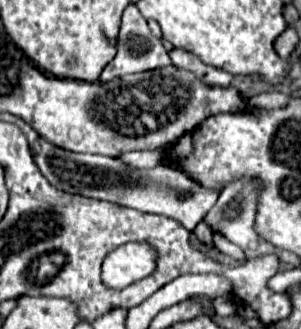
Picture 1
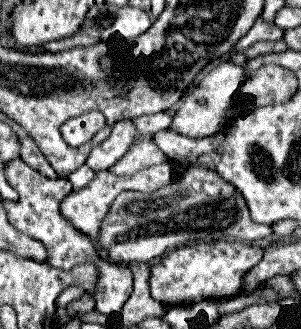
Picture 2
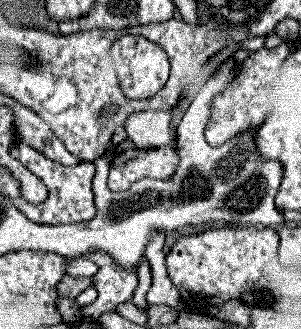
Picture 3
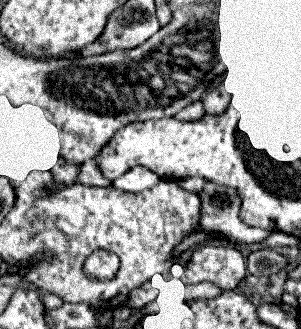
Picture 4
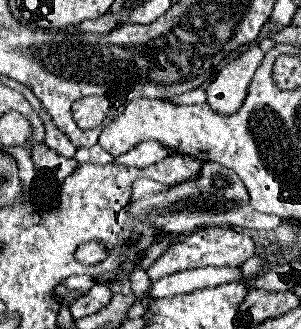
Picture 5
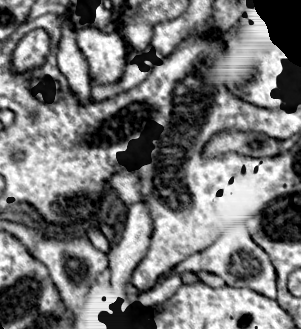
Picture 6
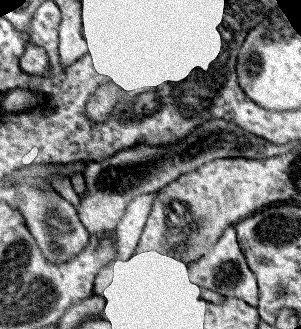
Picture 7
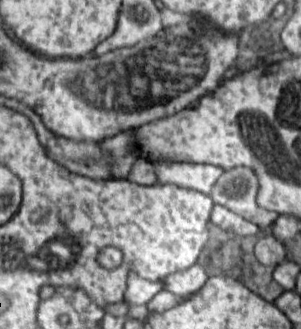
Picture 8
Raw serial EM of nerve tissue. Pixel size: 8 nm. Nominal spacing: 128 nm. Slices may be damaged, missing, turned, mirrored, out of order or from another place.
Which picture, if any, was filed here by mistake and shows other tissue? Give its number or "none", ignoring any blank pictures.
none

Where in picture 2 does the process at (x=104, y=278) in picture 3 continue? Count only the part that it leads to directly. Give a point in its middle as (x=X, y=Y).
(x=37, y=214)

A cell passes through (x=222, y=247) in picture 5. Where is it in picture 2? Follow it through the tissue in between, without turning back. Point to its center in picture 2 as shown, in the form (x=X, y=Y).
(x=204, y=271)

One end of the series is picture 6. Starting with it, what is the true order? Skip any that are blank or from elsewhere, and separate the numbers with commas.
6, 7, 1, 8, 4, 5, 2, 3

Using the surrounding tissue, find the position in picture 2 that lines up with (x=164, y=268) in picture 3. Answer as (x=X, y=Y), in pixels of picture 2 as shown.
(x=146, y=278)

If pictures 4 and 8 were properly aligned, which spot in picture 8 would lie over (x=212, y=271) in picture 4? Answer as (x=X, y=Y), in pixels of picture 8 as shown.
(x=218, y=262)

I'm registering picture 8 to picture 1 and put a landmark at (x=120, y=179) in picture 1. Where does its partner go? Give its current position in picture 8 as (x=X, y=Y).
(x=135, y=155)

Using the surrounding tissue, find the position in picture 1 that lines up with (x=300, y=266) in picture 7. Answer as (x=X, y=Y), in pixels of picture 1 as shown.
(x=73, y=14)

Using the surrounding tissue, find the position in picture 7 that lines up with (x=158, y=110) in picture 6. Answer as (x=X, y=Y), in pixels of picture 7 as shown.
(x=155, y=105)

